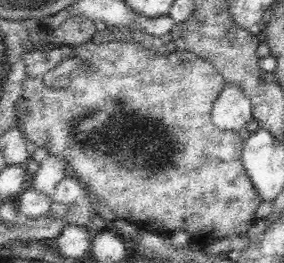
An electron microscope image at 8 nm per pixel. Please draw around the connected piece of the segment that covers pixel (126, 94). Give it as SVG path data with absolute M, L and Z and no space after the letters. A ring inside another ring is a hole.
M47 40L41 44L35 44L34 49L26 52L24 57L25 70L27 73L22 99L25 101L24 110L17 112L17 129L25 136L25 139L44 147L52 155L61 155L67 165L75 170L75 179L78 180L91 199L104 201L105 205L112 209L116 217L136 223L140 228L148 231L171 234L173 231L183 229L191 235L192 241L203 246L210 245L214 239L238 235L244 233L251 222L254 221L254 213L258 205L263 202L254 188L250 176L246 173L242 163L242 150L245 139L238 132L219 130L211 120L211 109L220 92L226 85L224 77L209 61L198 57L195 53L186 50L175 50L170 54L160 54L156 49L144 48L140 43L126 43L126 41L112 41L112 43L86 43L77 47L56 46ZM70 57L80 57L85 66L78 68L70 74L70 82L67 88L55 89L48 87L42 81L42 77L56 67L61 61Z

